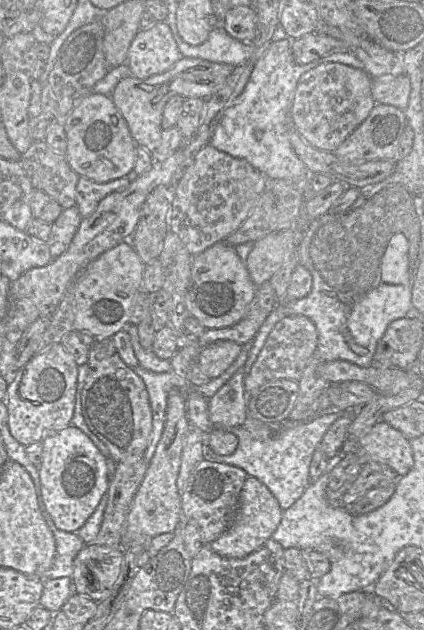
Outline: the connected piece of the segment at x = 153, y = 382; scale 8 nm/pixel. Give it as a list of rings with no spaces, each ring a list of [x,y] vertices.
[[[245,343],[245,345],[242,345],[242,350],[237,357],[237,359],[233,362],[233,364],[219,377],[215,379],[211,379],[209,383],[204,385],[191,385],[186,379],[180,377],[179,375],[175,374],[173,371],[167,371],[163,373],[154,373],[151,372],[139,365],[130,367],[132,368],[137,375],[139,375],[147,388],[148,395],[149,395],[149,403],[152,410],[152,416],[153,416],[153,423],[152,423],[152,432],[151,432],[151,441],[144,453],[144,461],[145,463],[149,463],[150,459],[152,458],[156,445],[162,435],[165,422],[166,422],[166,414],[167,414],[167,406],[168,406],[168,397],[171,391],[178,391],[187,397],[191,394],[200,394],[205,398],[210,398],[213,396],[223,385],[225,385],[237,372],[241,367],[243,366],[248,351],[250,350],[250,343]]]

